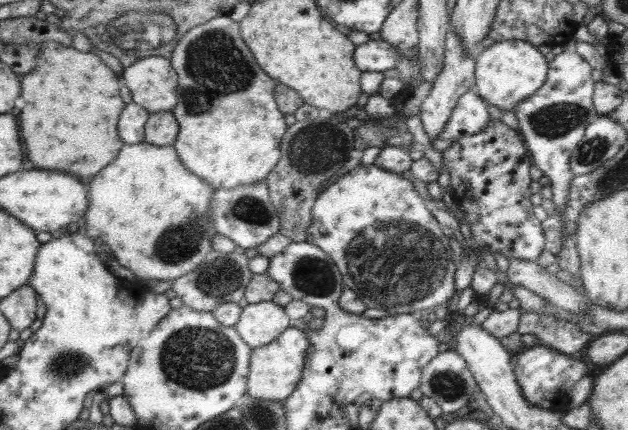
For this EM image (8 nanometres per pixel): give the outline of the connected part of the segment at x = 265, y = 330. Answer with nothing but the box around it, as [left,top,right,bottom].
[234,301,291,349]

